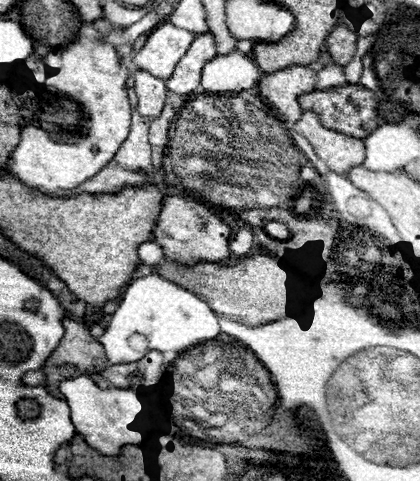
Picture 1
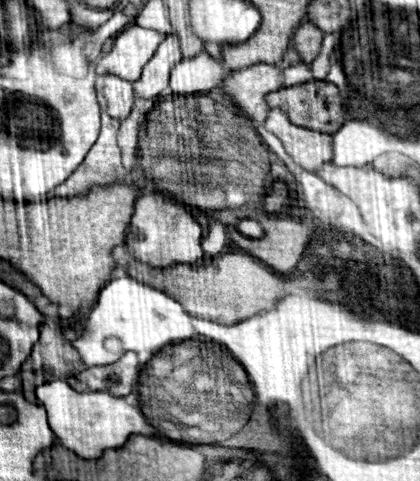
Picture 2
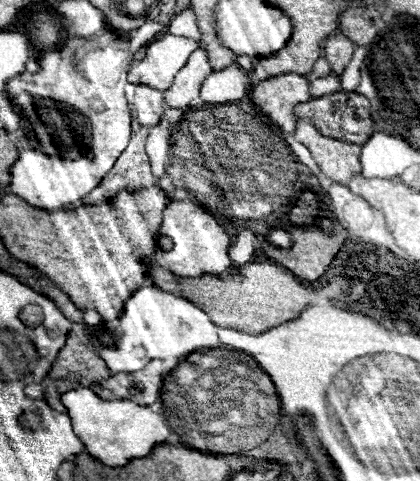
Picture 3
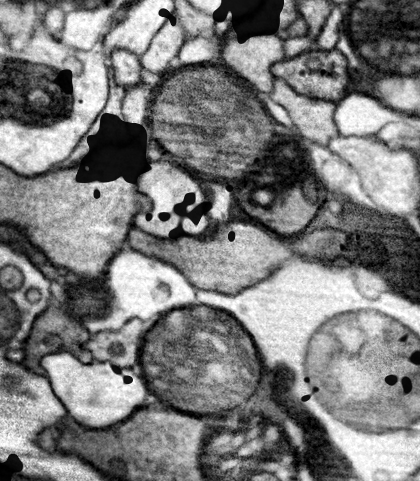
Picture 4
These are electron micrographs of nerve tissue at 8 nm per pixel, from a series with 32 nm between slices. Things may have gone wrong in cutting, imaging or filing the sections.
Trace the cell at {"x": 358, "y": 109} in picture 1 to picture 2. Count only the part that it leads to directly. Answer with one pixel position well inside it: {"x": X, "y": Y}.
{"x": 317, "y": 106}

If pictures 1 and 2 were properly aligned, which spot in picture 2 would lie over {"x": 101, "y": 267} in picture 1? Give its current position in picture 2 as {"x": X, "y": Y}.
{"x": 75, "y": 271}

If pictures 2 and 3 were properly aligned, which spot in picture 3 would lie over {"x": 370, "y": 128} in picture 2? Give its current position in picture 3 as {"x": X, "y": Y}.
{"x": 400, "y": 140}

